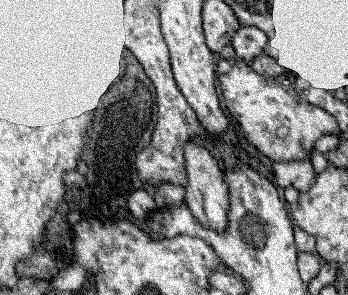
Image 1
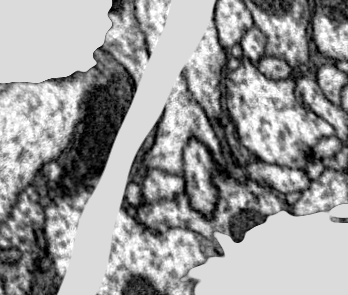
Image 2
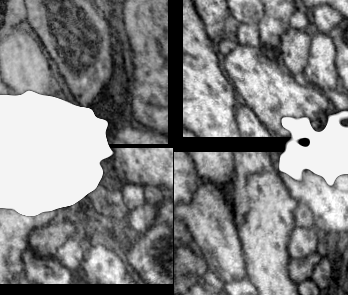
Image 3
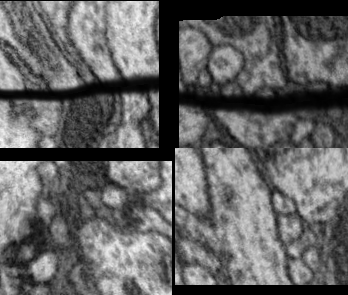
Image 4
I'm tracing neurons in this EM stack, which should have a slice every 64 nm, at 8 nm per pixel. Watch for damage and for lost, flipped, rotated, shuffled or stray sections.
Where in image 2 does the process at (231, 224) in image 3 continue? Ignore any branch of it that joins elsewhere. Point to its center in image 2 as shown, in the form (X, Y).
(199, 165)

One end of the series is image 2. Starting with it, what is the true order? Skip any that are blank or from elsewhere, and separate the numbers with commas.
2, 1, 4, 3

